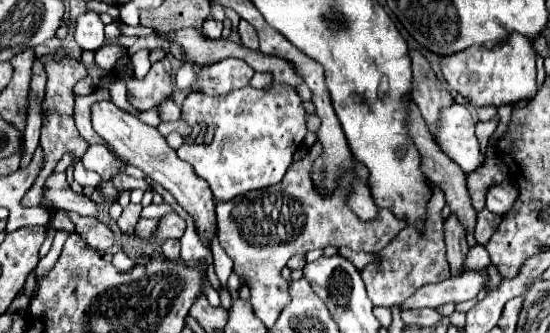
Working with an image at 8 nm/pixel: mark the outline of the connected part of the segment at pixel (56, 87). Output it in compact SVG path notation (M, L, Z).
M60 61L60 63L48 63L46 65L46 73L48 73L48 83L46 83L46 119L44 119L44 127L42 127L42 137L40 137L40 147L44 151L44 163L42 169L36 177L36 181L32 183L32 187L26 191L26 195L22 197L22 205L24 207L44 207L50 213L58 211L52 205L44 203L44 193L46 193L46 179L54 173L56 163L62 159L62 155L72 152L75 157L82 158L88 149L88 143L78 135L78 129L74 127L74 93L72 87L86 75L86 67L82 65L82 61Z

